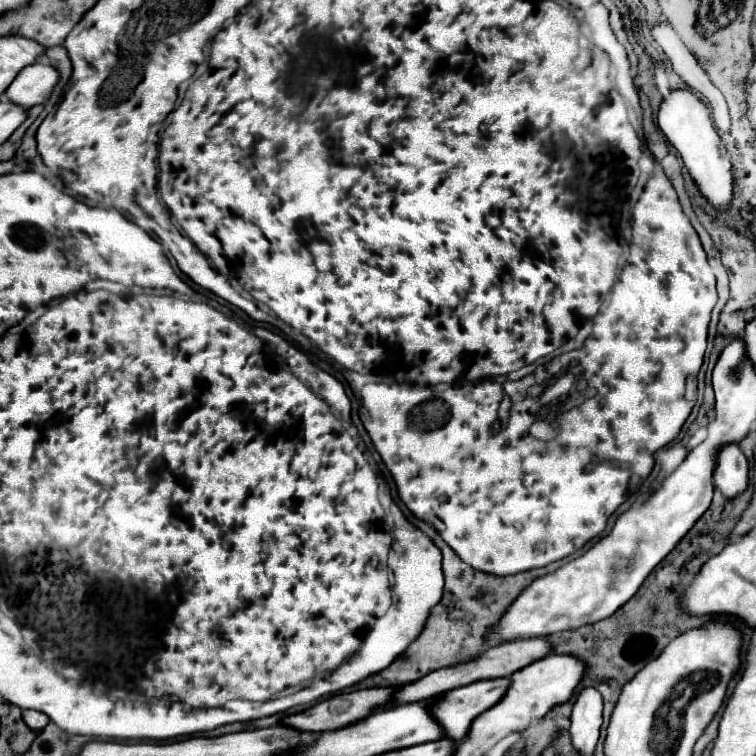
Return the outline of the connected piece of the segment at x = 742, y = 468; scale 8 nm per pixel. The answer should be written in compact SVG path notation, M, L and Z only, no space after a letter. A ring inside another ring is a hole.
M737 443L719 447L715 455L713 479L727 499L737 497L741 491L745 491L749 481L749 465Z

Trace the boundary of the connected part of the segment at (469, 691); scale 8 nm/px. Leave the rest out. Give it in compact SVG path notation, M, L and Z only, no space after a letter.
M501 677L501 679L481 679L481 681L475 681L475 683L457 687L457 689L451 689L451 691L445 691L443 695L439 695L429 705L429 713L441 725L443 735L447 739L451 739L455 743L461 743L465 739L465 735L467 735L473 719L477 715L481 715L483 711L487 711L489 707L493 707L493 703L499 701L501 695L505 695L507 687L509 687L509 679L505 679L505 677Z

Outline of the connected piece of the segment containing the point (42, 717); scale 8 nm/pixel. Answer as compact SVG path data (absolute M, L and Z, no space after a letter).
M25 709L25 711L23 711L23 721L25 721L33 731L41 731L41 729L49 723L49 719L47 719L45 713L39 713L39 711L33 711L33 709Z

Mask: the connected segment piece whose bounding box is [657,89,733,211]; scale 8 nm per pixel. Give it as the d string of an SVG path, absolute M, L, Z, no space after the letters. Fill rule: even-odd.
M673 89L661 103L657 115L659 127L665 133L667 141L679 151L689 175L697 183L699 191L707 195L709 203L725 211L733 199L733 175L731 161L727 159L727 149L713 125L711 109L691 91L691 89Z

